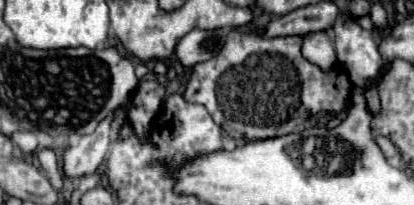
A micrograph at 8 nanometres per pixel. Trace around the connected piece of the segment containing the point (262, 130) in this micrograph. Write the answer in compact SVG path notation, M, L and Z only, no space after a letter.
M231 30L225 40L225 48L217 56L213 56L213 60L193 66L183 98L187 102L203 104L209 110L211 118L219 124L219 128L237 140L277 138L277 136L291 134L297 126L301 126L313 114L319 114L319 112L341 114L349 106L351 80L341 70L341 66L321 72L321 68L305 60L301 56L301 40L303 40L301 36L263 38L261 30L255 30L249 34Z

